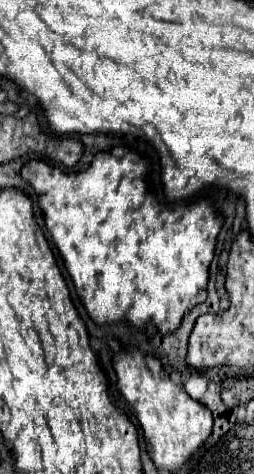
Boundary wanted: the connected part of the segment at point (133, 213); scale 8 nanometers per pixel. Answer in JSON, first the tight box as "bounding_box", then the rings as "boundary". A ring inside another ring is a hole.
{"bounding_box":[22,146,222,334],"boundary":[[[124,146],[98,154],[84,172],[62,172],[44,160],[28,160],[22,166],[22,178],[38,194],[46,230],[52,234],[52,242],[90,318],[100,324],[128,320],[136,328],[156,324],[160,334],[170,334],[180,326],[188,310],[206,300],[208,268],[214,258],[214,244],[222,228],[222,218],[216,214],[210,200],[206,200],[206,204],[194,204],[194,212],[164,206],[148,192],[146,176],[146,160]]]}

